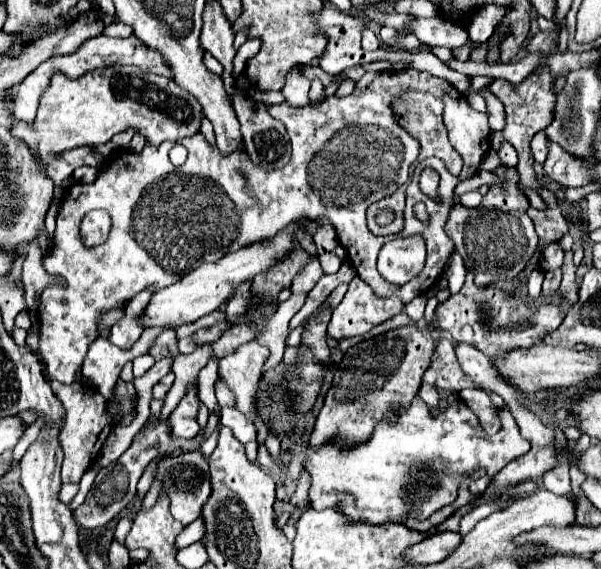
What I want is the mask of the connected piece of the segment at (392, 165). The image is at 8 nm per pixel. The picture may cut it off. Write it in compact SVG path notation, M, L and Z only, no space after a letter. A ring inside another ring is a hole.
M415 68L395 70L395 74L367 72L357 80L357 86L349 96L331 96L319 106L295 108L287 102L265 106L271 116L283 120L293 138L293 156L287 166L277 172L255 168L249 156L241 150L221 156L221 152L211 148L203 134L197 132L195 136L181 140L181 144L189 148L189 158L179 170L173 168L167 158L173 142L163 142L161 146L147 144L139 154L117 150L111 158L111 166L101 170L93 184L73 184L67 190L57 216L53 248L43 258L45 272L61 276L65 286L53 282L39 298L39 354L49 378L59 380L61 384L75 382L89 344L99 336L99 314L125 304L141 290L157 292L205 262L215 262L229 252L275 236L303 216L327 216L333 222L339 244L349 254L349 262L361 280L379 296L399 296L407 304L437 282L445 262L455 250L445 232L449 210L453 208L453 190L461 180L477 172L479 162L491 148L487 116L475 112L467 98L445 78ZM407 86L441 96L445 102L443 122L449 142L463 158L463 172L459 176L451 176L448 171L440 174L441 204L433 202L423 192L417 192L417 200L407 204L401 236L415 232L423 234L427 240L427 262L417 278L403 286L395 286L379 276L375 262L381 246L399 236L373 236L365 224L365 210L369 204L389 196L397 186L407 182L405 176L409 176L409 166L417 158L417 140L395 122L391 110L395 94ZM417 202L427 206L427 224L421 224L413 212ZM95 208L103 208L111 214L113 228L105 244L85 248L77 240L77 224Z

